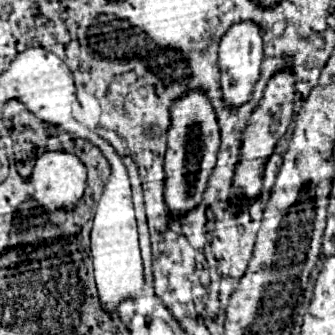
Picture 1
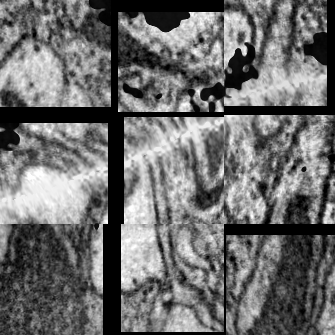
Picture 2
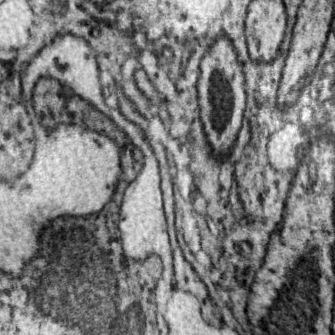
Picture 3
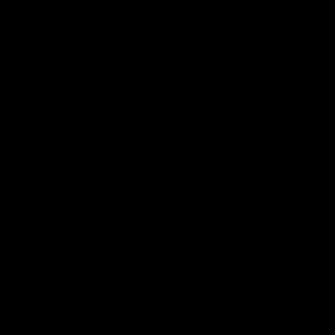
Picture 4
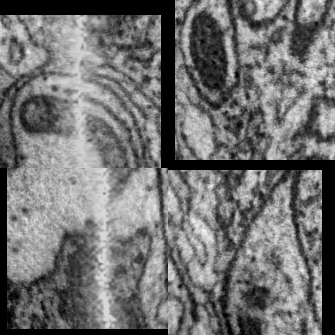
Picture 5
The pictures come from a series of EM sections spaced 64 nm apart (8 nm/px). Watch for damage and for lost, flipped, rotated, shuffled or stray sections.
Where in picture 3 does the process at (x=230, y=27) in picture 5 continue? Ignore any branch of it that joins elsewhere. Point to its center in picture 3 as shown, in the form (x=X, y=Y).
(x=222, y=90)

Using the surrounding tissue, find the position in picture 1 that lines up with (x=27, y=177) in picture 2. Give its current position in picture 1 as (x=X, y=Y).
(x=39, y=156)

